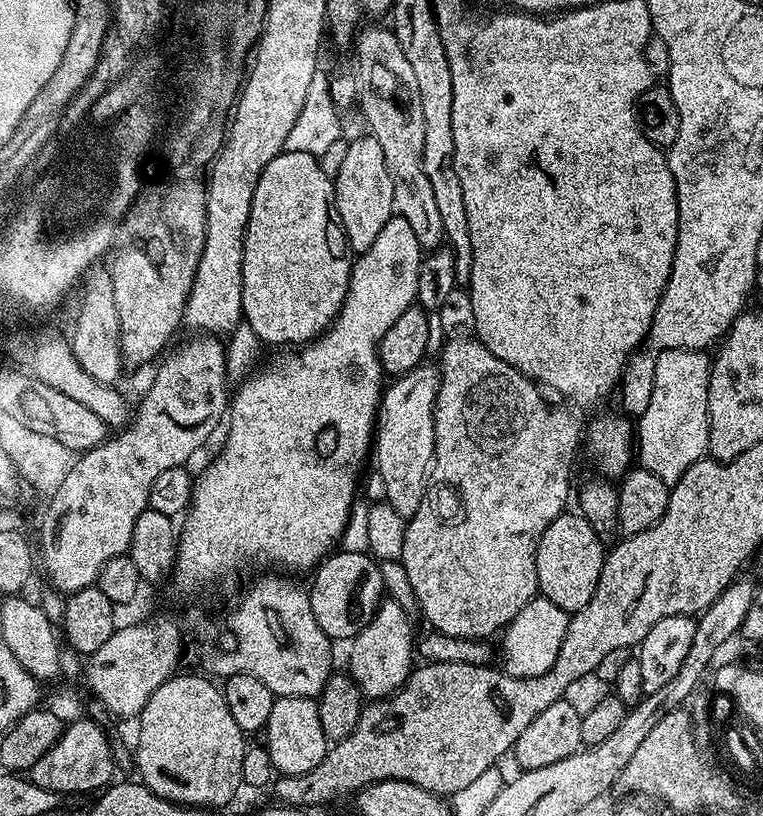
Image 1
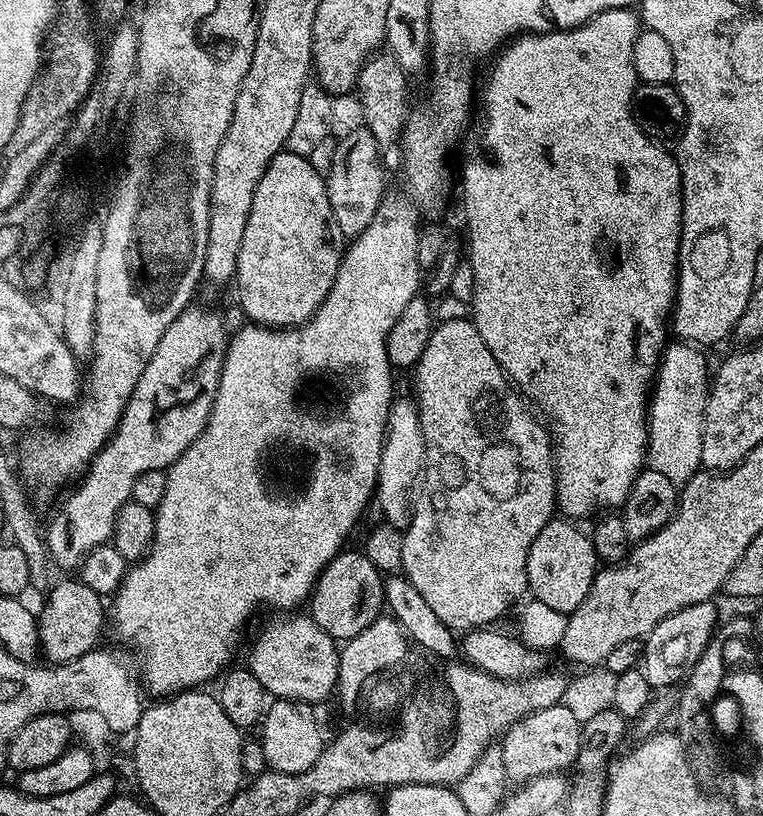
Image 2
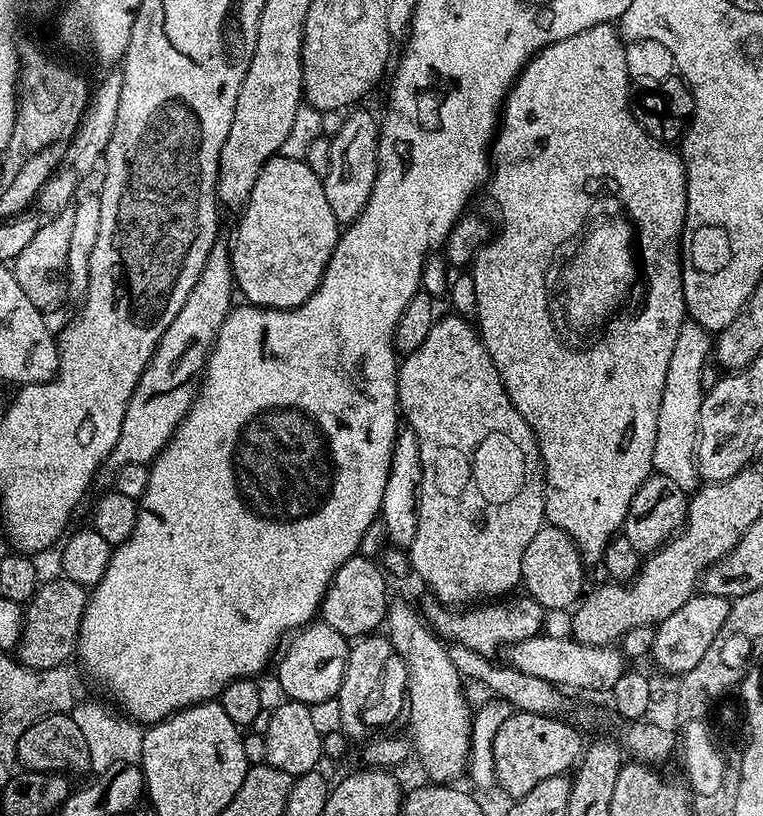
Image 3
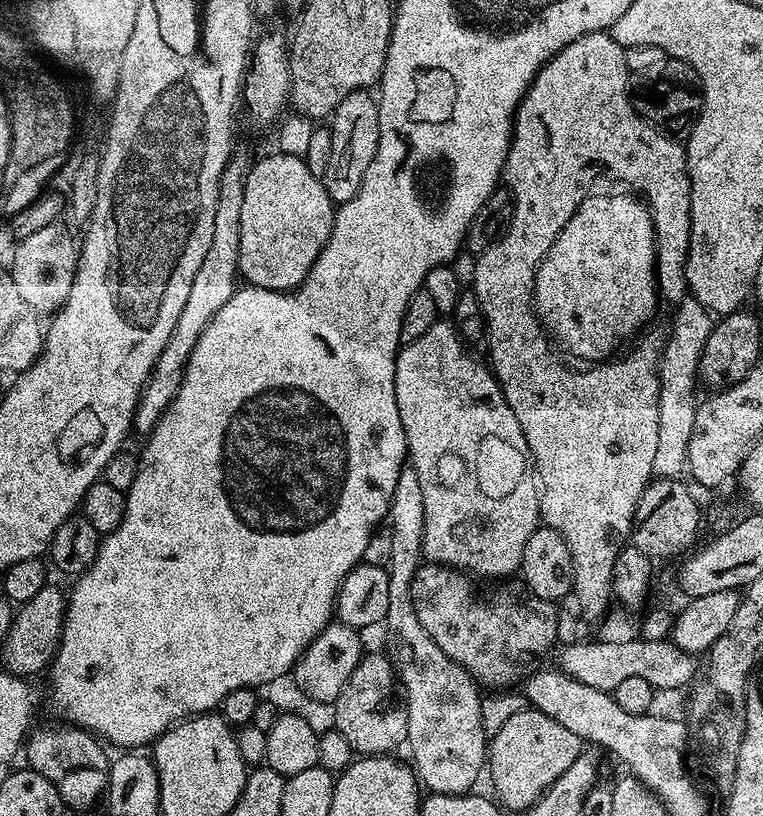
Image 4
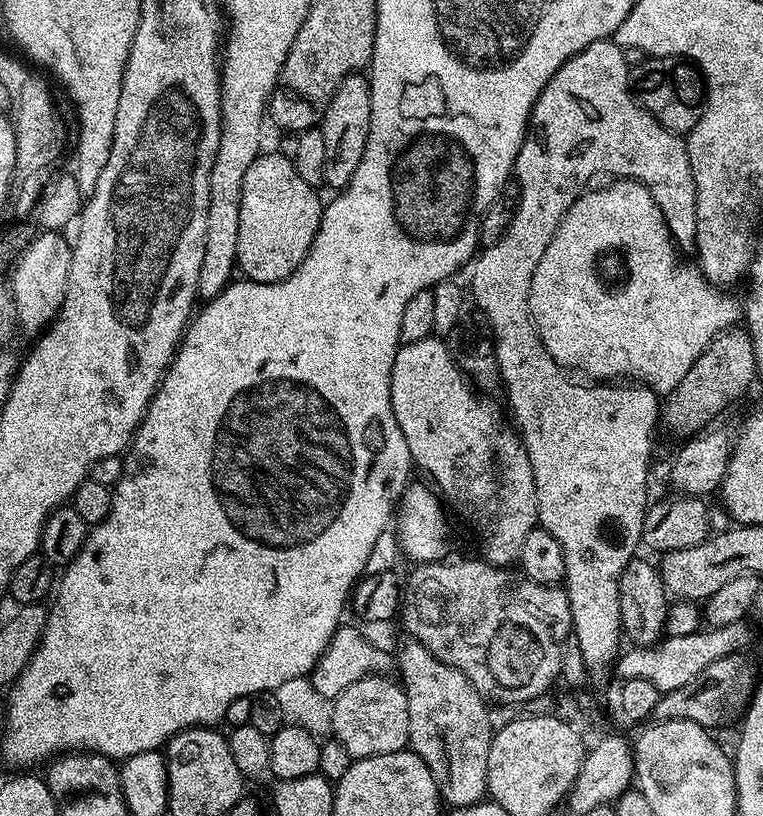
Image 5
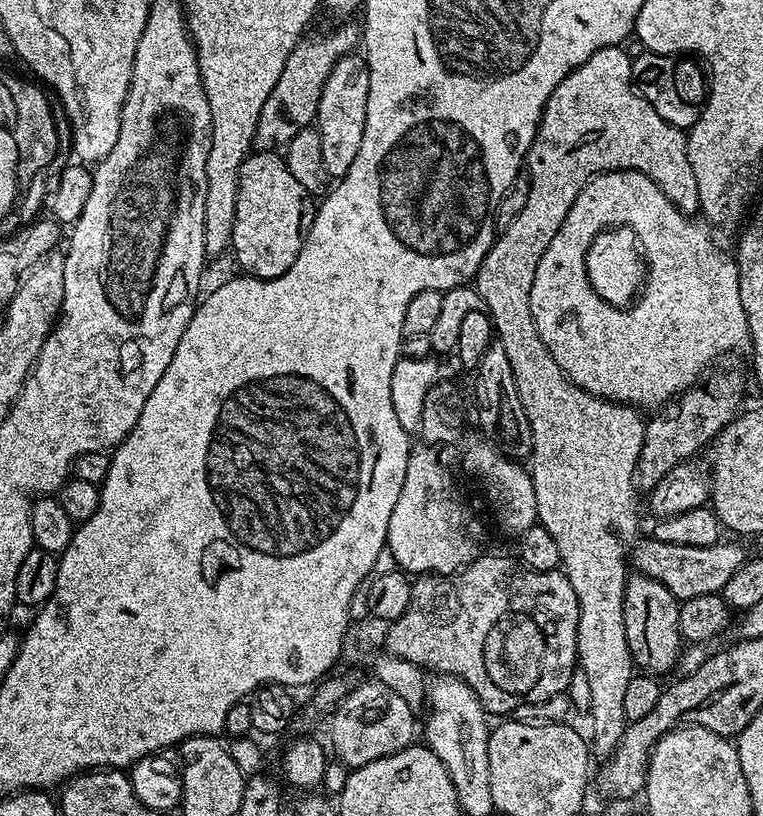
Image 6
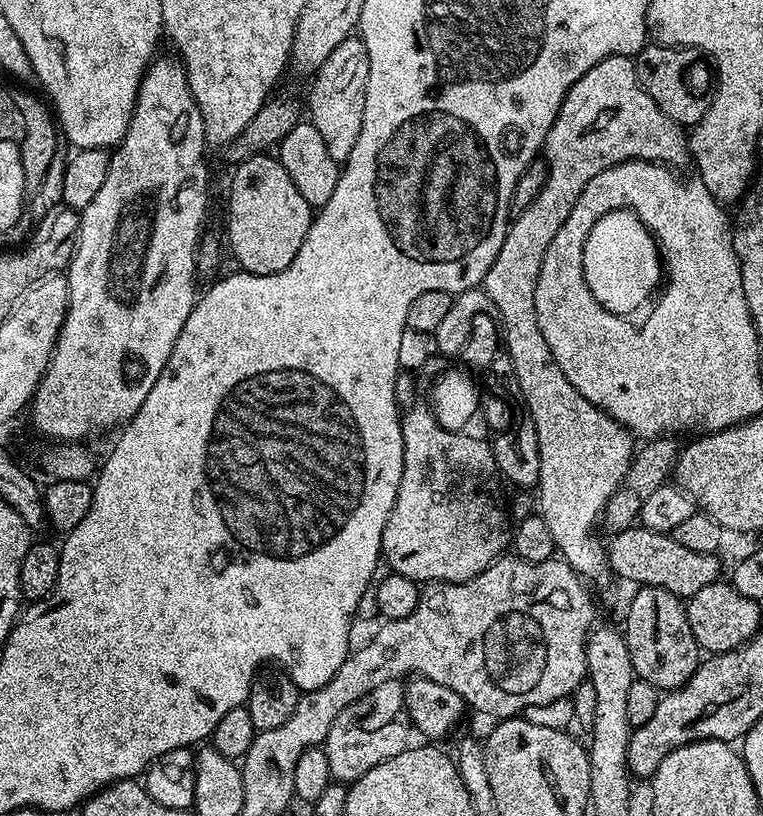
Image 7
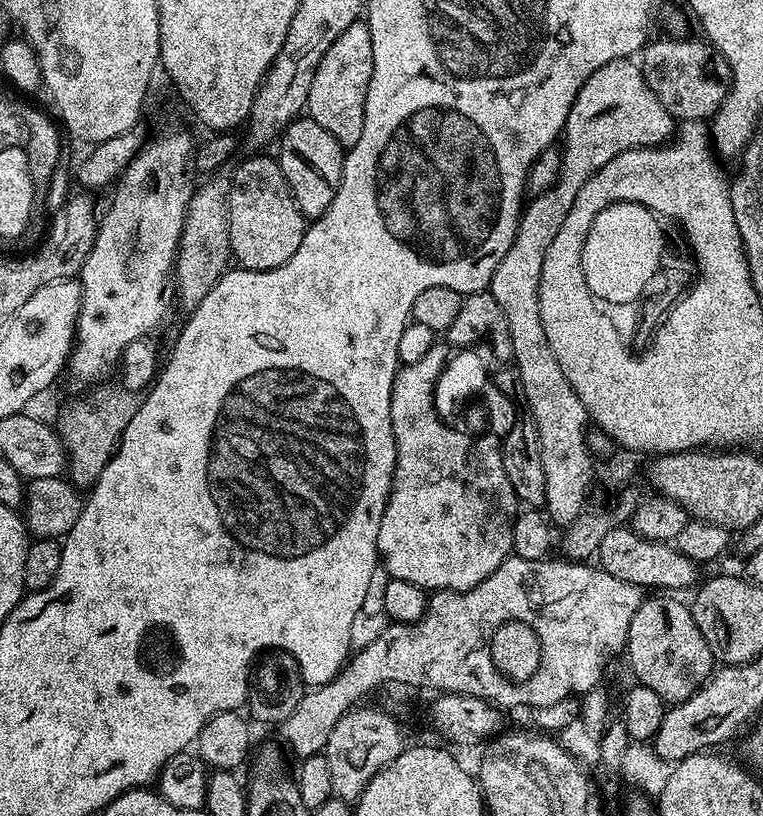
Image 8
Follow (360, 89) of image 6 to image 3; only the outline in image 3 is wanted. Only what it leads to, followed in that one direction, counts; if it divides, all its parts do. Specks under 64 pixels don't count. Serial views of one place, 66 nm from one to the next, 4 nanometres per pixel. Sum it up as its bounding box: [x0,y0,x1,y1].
[324,111,380,226]

